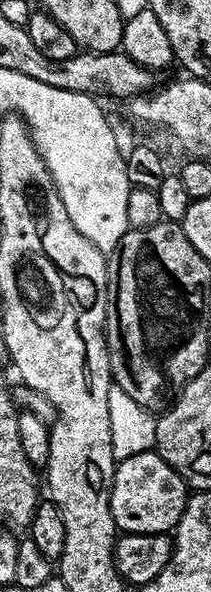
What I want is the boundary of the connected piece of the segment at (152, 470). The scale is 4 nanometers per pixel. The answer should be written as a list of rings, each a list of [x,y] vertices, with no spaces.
[[[155,451],[130,455],[125,461],[116,466],[116,474],[112,480],[112,494],[110,495],[110,511],[114,515],[117,530],[124,533],[168,533],[175,530],[184,513],[184,507],[190,496],[189,486],[184,480],[160,458]]]

